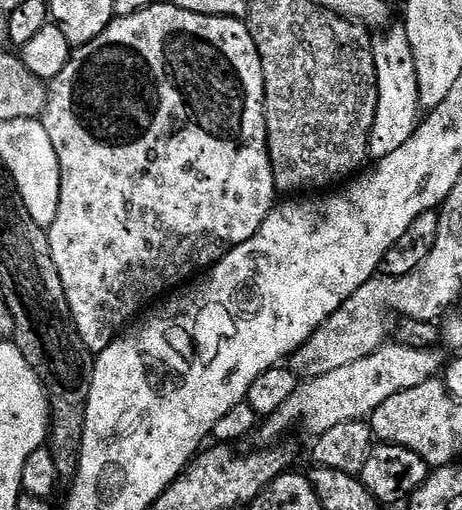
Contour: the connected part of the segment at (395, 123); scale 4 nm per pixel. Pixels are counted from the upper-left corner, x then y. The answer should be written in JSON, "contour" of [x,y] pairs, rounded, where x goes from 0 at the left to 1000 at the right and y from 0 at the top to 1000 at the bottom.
{"contour":[[[864,67],[820,73],[812,82],[803,118],[812,133],[812,182],[818,188],[818,202],[810,247],[799,265],[797,308],[818,318],[881,278],[900,255],[911,220],[900,147],[890,143],[883,80]]]}

